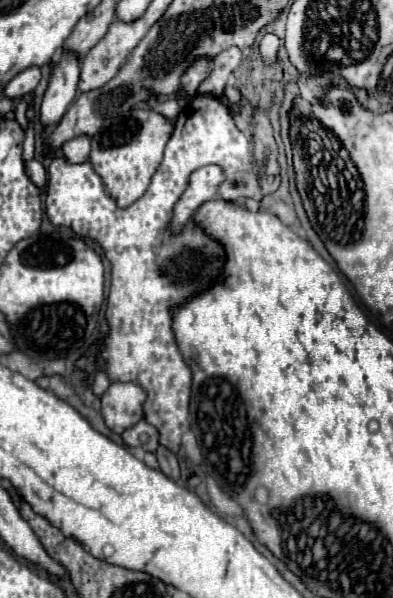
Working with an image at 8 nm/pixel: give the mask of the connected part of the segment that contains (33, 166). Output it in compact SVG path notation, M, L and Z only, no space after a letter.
M32 159L26 167L28 167L28 177L32 179L32 183L36 183L36 187L44 189L48 179L46 179L46 169L42 167L42 163L40 163L40 161L36 161L36 159Z

